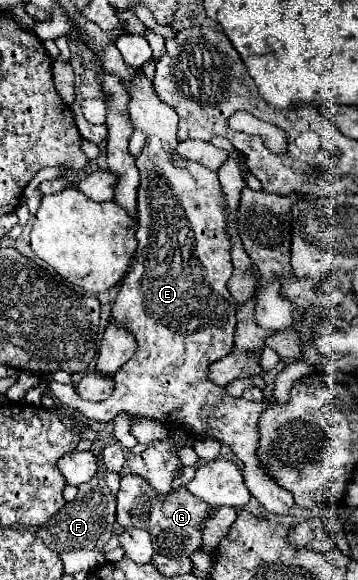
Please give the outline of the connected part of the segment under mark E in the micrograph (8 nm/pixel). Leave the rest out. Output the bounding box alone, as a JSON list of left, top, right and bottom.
[75,72,293,514]

